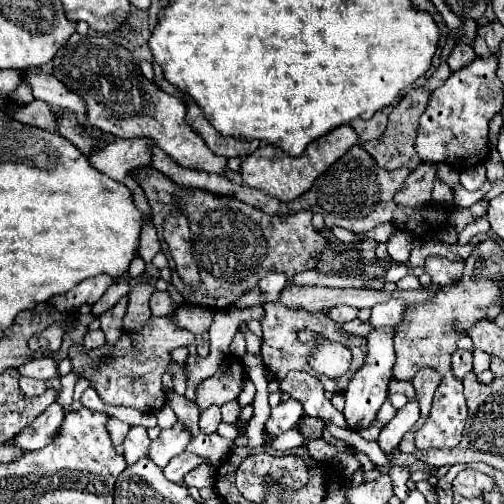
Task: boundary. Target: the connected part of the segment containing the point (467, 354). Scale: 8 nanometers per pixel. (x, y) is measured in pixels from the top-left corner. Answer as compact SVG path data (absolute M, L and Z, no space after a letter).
M455 351L453 353L453 375L457 379L463 379L472 370L473 354L472 351Z

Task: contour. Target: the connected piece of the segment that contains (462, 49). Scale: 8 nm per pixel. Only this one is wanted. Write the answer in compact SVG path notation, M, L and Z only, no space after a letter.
M459 41L457 47L453 49L453 53L449 55L449 67L451 71L459 71L461 67L469 65L471 59L477 59L477 53L471 45L467 45L465 41Z

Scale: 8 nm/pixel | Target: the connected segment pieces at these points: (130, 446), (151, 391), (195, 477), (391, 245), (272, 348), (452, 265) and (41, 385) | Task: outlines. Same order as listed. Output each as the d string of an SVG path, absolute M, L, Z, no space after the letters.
M131 427L131 431L127 433L125 441L123 441L123 449L125 449L125 461L127 465L133 465L135 461L139 461L141 457L149 457L147 449L149 449L149 437L147 437L147 429L145 427Z
M151 317L141 331L125 331L115 345L105 343L95 351L85 349L83 345L73 345L69 349L69 359L73 363L73 371L91 381L91 387L99 393L103 403L125 405L153 413L166 402L161 379L171 361L171 351L175 347L189 347L193 341L195 335L187 329L175 327L169 317Z
M199 465L195 467L193 471L189 471L185 475L185 485L187 487L195 487L195 489L201 489L201 487L213 487L213 481L215 481L215 467L211 465Z
M397 231L387 243L387 253L391 253L391 257L397 261L405 261L409 259L413 247L415 247L415 237L407 231Z
M265 303L263 305L265 309L265 317L261 319L261 325L263 325L263 349L261 349L261 355L263 355L263 363L265 367L277 377L277 379L283 379L287 373L293 370L307 371L313 374L313 370L309 366L308 358L311 350L315 349L315 343L302 343L297 339L297 333L303 331L303 329L309 329L309 331L317 331L317 333L323 333L323 335L329 335L331 339L335 341L341 341L343 345L349 345L349 349L353 351L353 365L349 369L349 375L341 379L331 379L324 375L317 375L321 381L325 391L331 391L331 393L337 393L345 391L348 380L353 377L355 371L361 369L365 357L367 357L367 339L365 337L359 337L359 335L353 335L353 333L347 333L341 323L333 321L329 315L325 315L323 311L321 313L307 313L303 309L287 309L285 305L281 303Z
M429 255L425 259L425 265L423 265L425 273L431 275L431 281L435 285L449 285L453 283L455 279L461 277L463 273L463 263L457 263L457 261L449 261L445 257L439 257L439 255Z
M21 377L21 379L19 379L19 387L21 387L21 391L23 391L27 397L35 397L35 395L41 395L41 393L45 393L45 389L47 389L47 383L45 383L45 381L41 381L41 379Z

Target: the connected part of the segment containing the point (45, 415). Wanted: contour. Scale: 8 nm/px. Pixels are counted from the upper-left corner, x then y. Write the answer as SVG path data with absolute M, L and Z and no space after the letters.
M51 403L29 427L25 427L21 431L21 435L11 441L13 445L25 449L25 451L35 451L35 449L41 449L45 445L49 445L57 435L59 435L59 429L61 429L61 421L63 421L65 413L63 409L59 407L59 403Z

